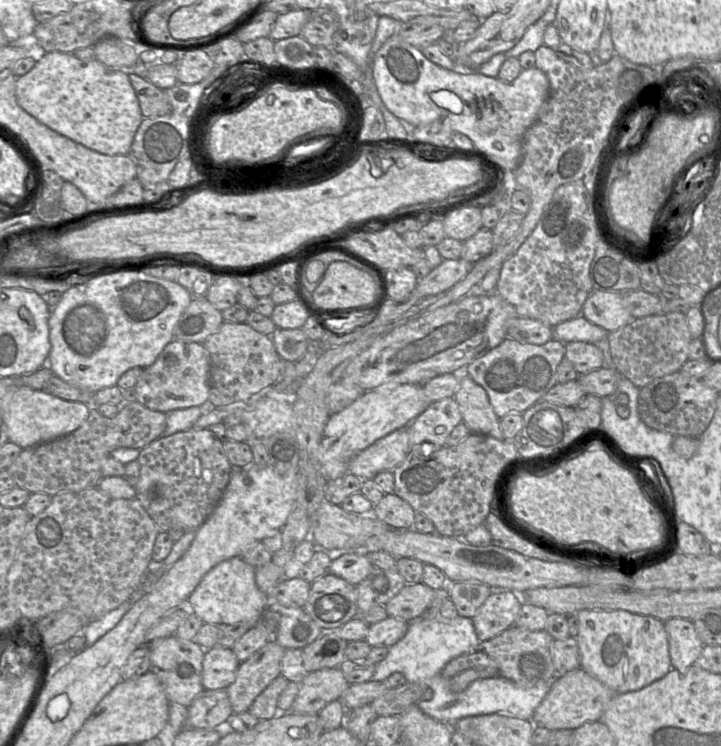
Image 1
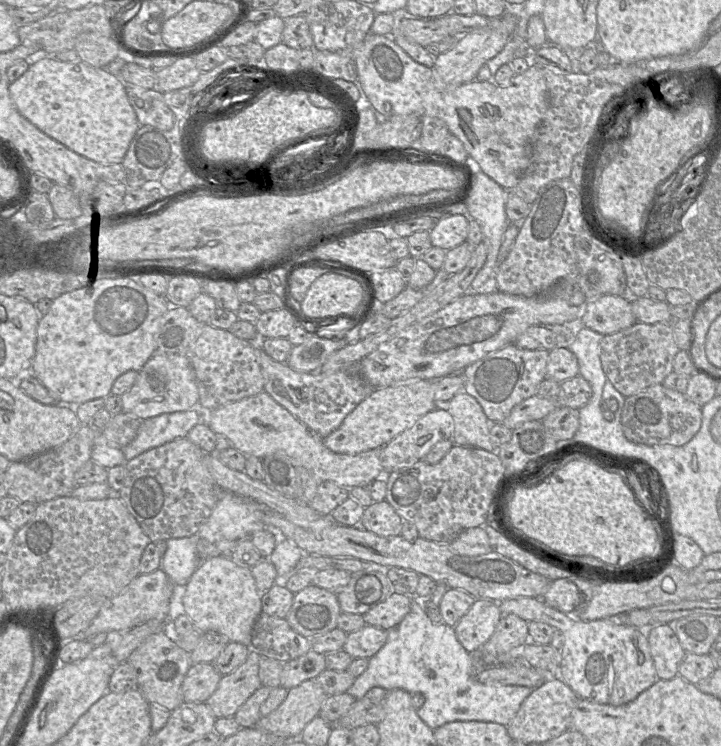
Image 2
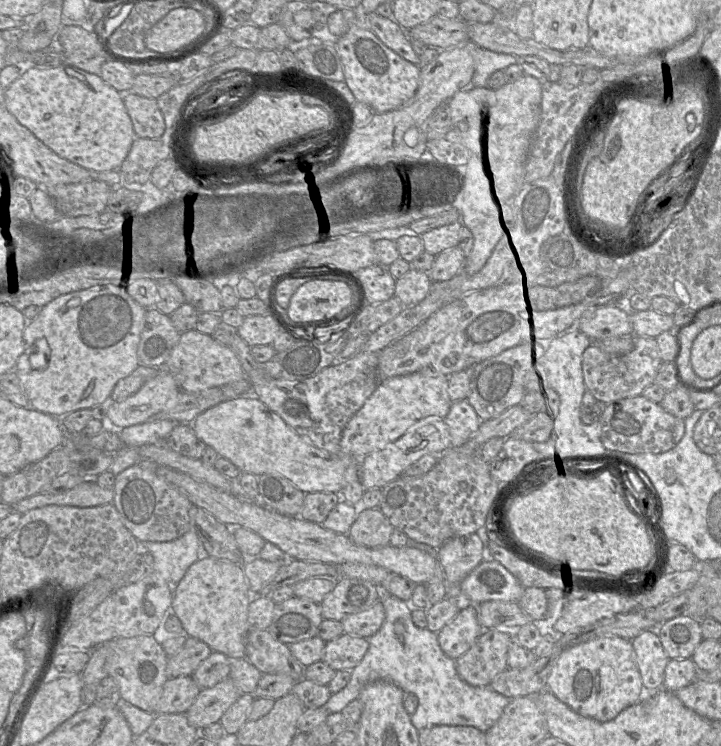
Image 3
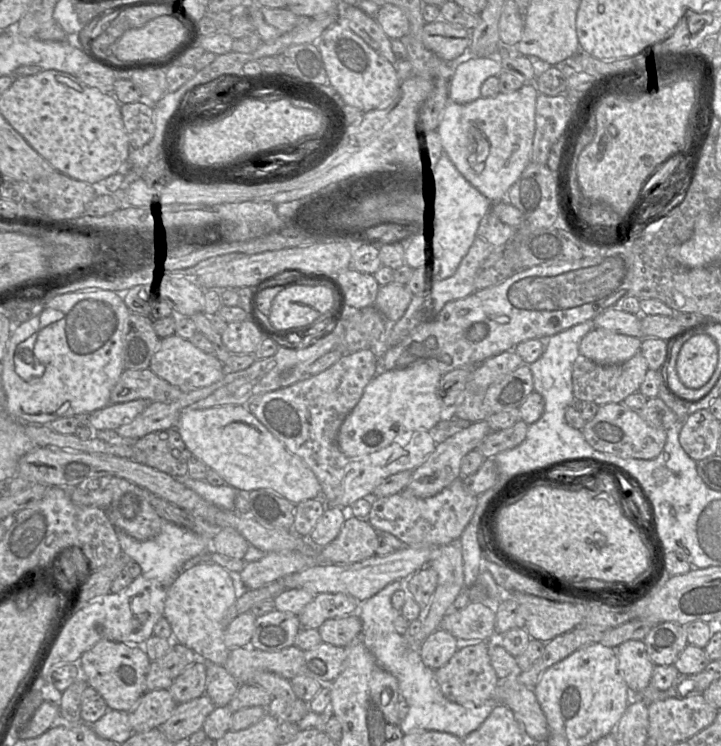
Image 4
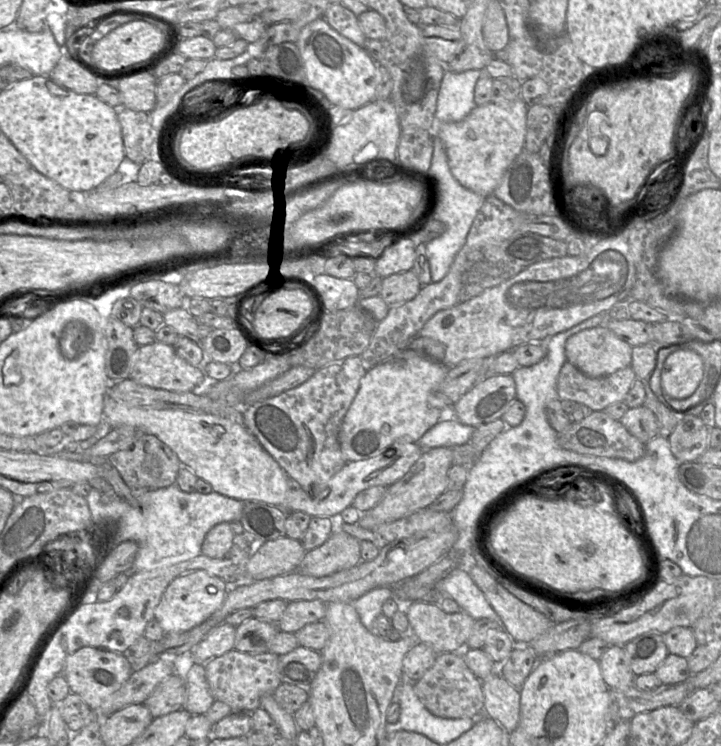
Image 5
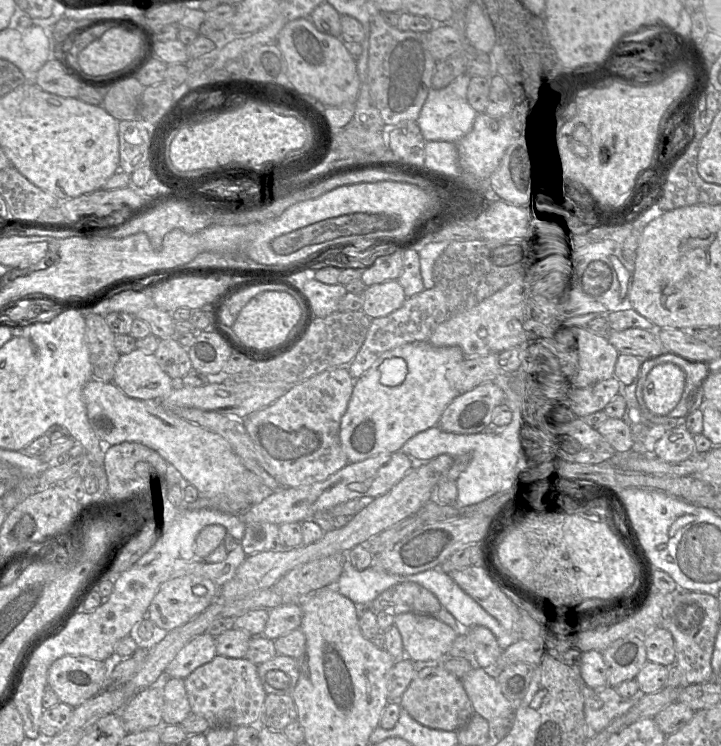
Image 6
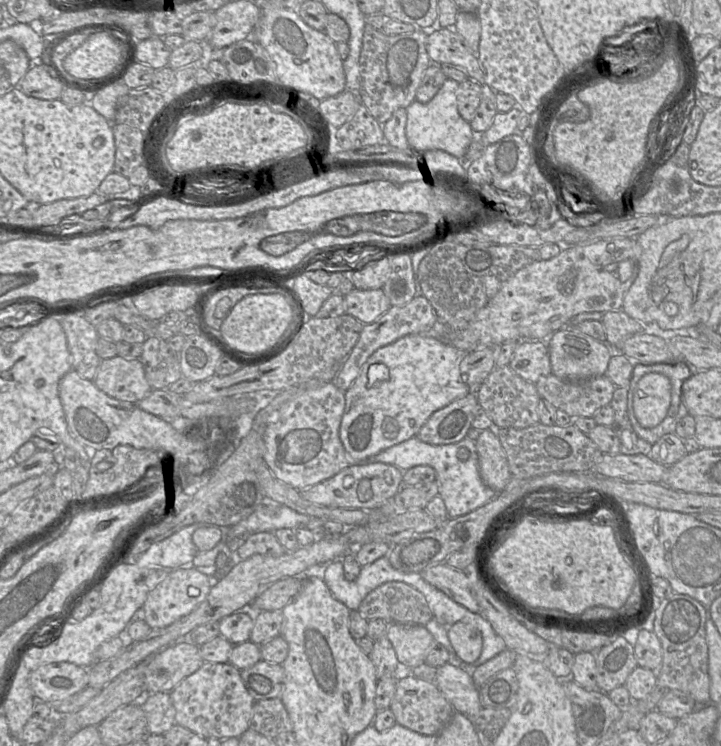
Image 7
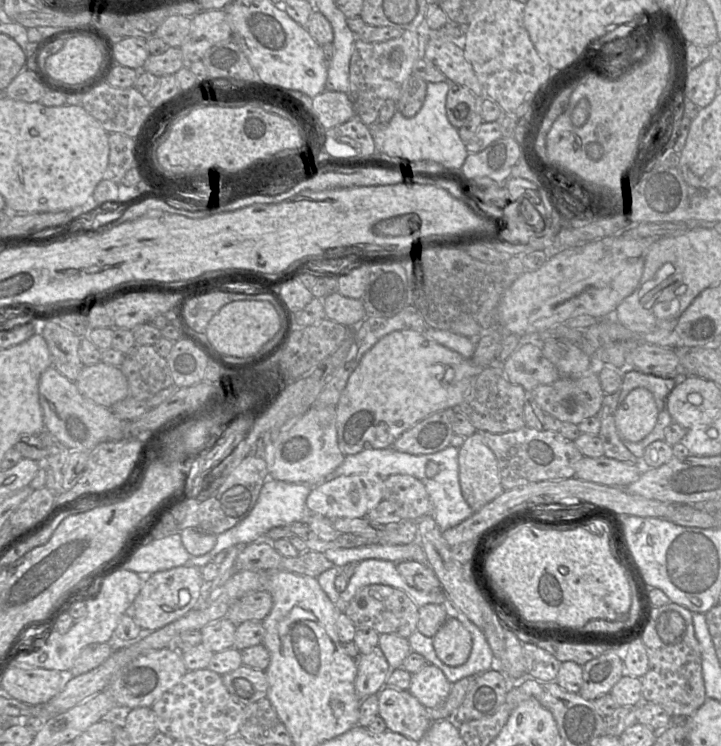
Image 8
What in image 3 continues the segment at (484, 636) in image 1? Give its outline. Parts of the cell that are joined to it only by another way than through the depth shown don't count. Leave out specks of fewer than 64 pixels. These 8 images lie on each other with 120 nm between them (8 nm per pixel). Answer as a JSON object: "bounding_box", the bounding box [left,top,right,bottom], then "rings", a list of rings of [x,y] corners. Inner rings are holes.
{"bounding_box":[437,604,483,660],"rings":[[[471,604],[437,632],[438,643],[449,658],[456,660],[466,653],[483,632],[478,618],[477,605]]]}

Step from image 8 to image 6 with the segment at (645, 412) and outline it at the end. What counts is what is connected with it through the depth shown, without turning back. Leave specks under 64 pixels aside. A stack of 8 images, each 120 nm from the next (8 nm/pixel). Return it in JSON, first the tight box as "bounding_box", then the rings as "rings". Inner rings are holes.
{"bounding_box":[642,363,685,416],"rings":[[[673,363],[650,369],[642,387],[643,402],[654,415],[664,416],[679,403],[685,387],[685,373]]]}

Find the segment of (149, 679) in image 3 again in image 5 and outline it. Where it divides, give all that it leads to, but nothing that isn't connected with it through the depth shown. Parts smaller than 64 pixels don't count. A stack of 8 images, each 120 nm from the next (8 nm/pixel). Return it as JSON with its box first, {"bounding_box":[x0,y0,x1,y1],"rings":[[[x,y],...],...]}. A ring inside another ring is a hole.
{"bounding_box":[62,647,133,710],"rings":[[[83,647],[69,655],[62,675],[71,693],[78,694],[93,710],[112,693],[117,691],[131,676],[133,669],[124,653],[94,647]]]}

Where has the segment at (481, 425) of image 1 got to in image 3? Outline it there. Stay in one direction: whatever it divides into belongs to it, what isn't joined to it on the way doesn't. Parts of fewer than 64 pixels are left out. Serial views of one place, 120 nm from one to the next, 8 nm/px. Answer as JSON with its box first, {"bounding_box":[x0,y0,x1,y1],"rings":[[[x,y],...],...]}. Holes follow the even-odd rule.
{"bounding_box":[443,399,482,447],"rings":[[[467,399],[452,402],[443,419],[449,428],[451,447],[463,445],[482,422]]]}

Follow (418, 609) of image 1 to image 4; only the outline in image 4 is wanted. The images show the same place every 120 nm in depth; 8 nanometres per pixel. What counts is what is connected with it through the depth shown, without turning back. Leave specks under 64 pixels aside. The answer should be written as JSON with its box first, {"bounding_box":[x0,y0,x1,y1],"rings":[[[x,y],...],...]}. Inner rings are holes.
{"bounding_box":[317,612,362,646],"rings":[[[356,612],[345,617],[326,620],[317,630],[322,643],[347,646],[357,638],[361,638],[362,622]]]}

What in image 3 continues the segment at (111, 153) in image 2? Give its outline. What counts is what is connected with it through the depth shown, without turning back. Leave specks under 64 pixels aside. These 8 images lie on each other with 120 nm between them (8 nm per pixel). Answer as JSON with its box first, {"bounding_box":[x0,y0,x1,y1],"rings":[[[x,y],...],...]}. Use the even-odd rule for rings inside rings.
{"bounding_box":[5,65,136,170],"rings":[[[70,65],[22,68],[19,78],[5,89],[5,103],[19,123],[53,152],[89,170],[118,170],[136,138],[131,118],[124,105],[123,94],[107,84],[99,75]]]}

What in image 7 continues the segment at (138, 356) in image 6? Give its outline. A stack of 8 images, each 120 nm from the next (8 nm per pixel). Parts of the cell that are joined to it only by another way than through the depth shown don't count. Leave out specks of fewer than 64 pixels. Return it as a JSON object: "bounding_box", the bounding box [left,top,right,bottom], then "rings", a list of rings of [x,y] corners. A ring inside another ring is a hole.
{"bounding_box":[93,355,152,404],"rings":[[[117,355],[101,361],[93,382],[110,397],[134,404],[152,391],[140,360]]]}

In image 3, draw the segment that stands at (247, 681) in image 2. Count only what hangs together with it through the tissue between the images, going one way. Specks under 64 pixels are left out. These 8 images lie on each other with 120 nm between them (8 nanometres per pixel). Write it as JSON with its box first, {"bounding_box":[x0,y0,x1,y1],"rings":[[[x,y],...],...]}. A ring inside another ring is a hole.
{"bounding_box":[185,677,242,729],"rings":[[[227,677],[210,688],[200,691],[193,704],[185,712],[189,724],[201,729],[219,722],[222,715],[242,694]]]}

